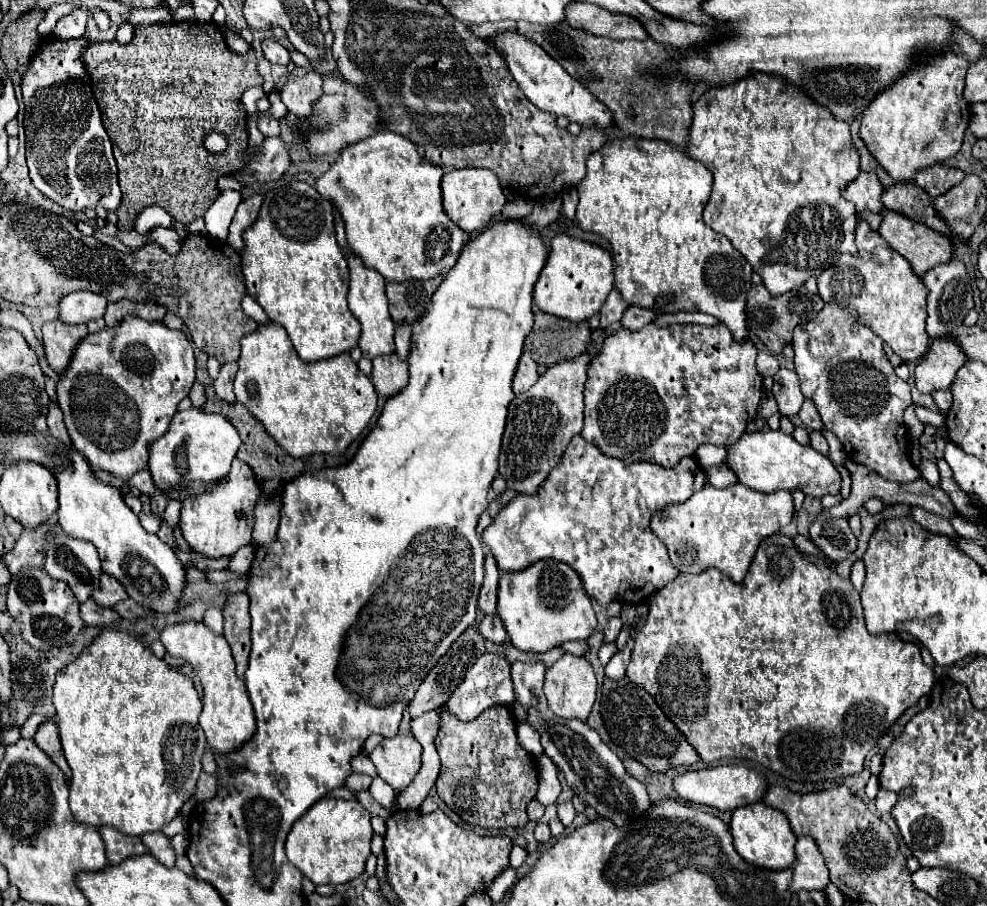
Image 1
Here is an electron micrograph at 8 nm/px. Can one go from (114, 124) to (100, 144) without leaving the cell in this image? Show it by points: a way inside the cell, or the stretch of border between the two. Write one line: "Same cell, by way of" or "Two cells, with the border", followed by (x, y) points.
Two cells, with the border (90, 76), (93, 94), (102, 112), (105, 130), (107, 130), (107, 134), (109, 134), (112, 142), (112, 149), (118, 168), (118, 183), (122, 195)

